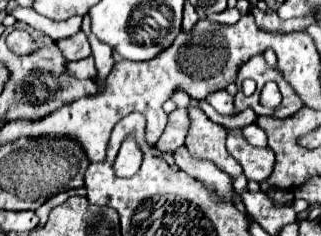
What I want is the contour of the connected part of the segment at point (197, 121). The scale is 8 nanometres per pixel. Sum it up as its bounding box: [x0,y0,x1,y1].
[186,107,242,179]

